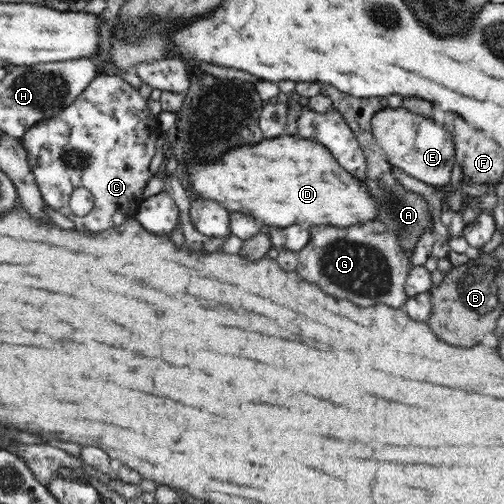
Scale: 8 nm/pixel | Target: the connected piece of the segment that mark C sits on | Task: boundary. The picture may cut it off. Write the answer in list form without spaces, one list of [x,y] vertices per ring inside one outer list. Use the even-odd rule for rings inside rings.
[[[99,74],[88,86],[63,111],[28,128],[22,143],[45,204],[72,220],[77,230],[102,232],[134,218],[152,176],[150,162],[156,154],[160,130],[158,118],[148,109],[147,100],[118,75]],[[78,188],[86,188],[94,196],[94,205],[85,216],[77,216],[70,209],[70,196]]]

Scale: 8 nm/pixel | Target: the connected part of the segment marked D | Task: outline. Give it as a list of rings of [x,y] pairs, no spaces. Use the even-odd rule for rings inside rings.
[[[297,135],[277,136],[262,140],[256,146],[242,146],[226,152],[218,162],[212,164],[190,164],[188,166],[190,182],[189,193],[197,193],[218,201],[230,212],[252,214],[261,224],[286,228],[290,225],[305,225],[308,228],[330,225],[346,228],[352,224],[362,224],[378,218],[378,208],[370,196],[364,180],[348,174],[328,149],[314,139],[305,139]]]

